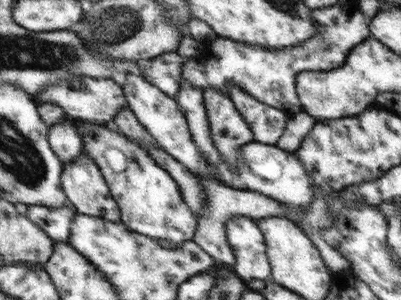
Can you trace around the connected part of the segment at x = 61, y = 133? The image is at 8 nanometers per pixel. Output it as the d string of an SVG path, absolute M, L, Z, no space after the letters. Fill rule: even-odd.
M67 122L51 127L51 144L66 164L74 162L85 150L85 138L80 128Z

